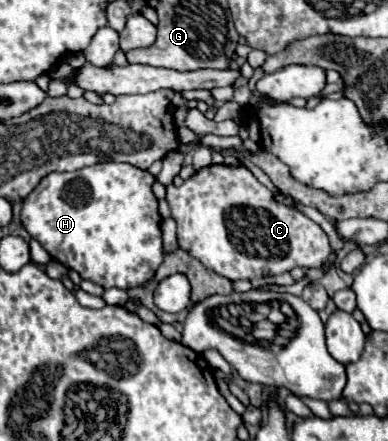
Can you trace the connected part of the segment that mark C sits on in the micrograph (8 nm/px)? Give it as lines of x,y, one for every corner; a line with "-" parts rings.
211,164
197,170
183,186
165,186
167,204
171,208
171,216
177,222
177,240
179,248
197,258
205,268
229,278
229,280
253,280
267,274
289,272
295,266
303,268
319,268
323,260
331,254
329,236
323,232
319,224
315,224
305,214
291,210
273,200
271,190
267,190
245,166
225,166

